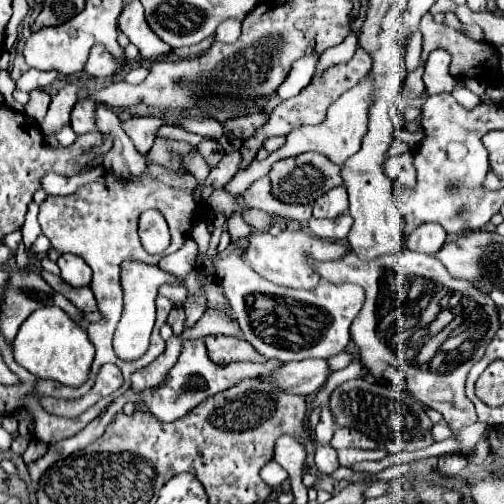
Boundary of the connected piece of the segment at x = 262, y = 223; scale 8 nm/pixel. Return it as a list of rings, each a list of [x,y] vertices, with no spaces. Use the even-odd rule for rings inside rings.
[[[256,208],[248,210],[248,212],[244,214],[244,218],[246,218],[246,222],[252,224],[256,230],[266,230],[266,228],[270,226],[270,222],[272,222],[272,216],[270,216],[270,214],[266,214],[266,212],[262,212],[262,210],[256,210]]]

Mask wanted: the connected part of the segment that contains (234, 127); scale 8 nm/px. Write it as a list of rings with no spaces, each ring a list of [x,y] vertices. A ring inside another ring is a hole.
[[[262,112],[229,120],[223,125],[224,133],[237,138],[248,138],[264,126],[268,119],[269,116]]]

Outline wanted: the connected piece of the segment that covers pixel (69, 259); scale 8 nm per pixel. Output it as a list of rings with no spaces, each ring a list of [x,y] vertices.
[[[62,254],[58,258],[60,276],[72,286],[88,286],[92,280],[90,266],[76,254]]]

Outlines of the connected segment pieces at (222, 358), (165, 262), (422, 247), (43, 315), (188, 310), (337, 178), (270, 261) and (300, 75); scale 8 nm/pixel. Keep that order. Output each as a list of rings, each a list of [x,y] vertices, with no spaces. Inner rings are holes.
[[[206,336],[204,342],[210,360],[218,366],[226,366],[230,362],[264,362],[264,358],[242,338]]]
[[[191,237],[184,242],[184,246],[180,250],[176,250],[174,254],[164,256],[160,260],[160,266],[164,266],[164,270],[170,270],[178,278],[186,278],[186,274],[194,268],[196,256],[198,256],[198,244]]]
[[[426,224],[408,234],[408,250],[422,254],[436,254],[446,240],[446,232],[438,224]]]
[[[46,306],[34,310],[22,322],[14,340],[14,358],[36,378],[48,378],[64,386],[78,388],[88,378],[94,360],[94,344],[90,342],[86,330],[82,330],[76,322],[72,322],[64,310],[56,306]]]
[[[203,292],[199,296],[188,295],[187,303],[183,307],[186,315],[184,328],[190,328],[198,322],[205,311],[205,304],[206,299]]]
[[[304,152],[298,156],[278,160],[270,170],[270,180],[272,180],[272,194],[278,200],[290,202],[290,204],[310,204],[322,194],[326,194],[330,188],[342,186],[340,166],[330,162],[328,156],[318,152]]]
[[[284,230],[278,236],[272,236],[270,232],[258,232],[250,236],[250,246],[244,252],[244,260],[254,268],[254,272],[258,272],[260,276],[264,276],[266,280],[278,286],[312,290],[318,286],[318,274],[314,274],[314,270],[306,264],[302,254],[312,254],[316,260],[330,260],[330,258],[344,256],[346,248],[330,240],[318,240],[316,236],[304,230],[296,230],[296,232]]]
[[[304,56],[304,58],[296,60],[288,78],[286,78],[286,82],[276,90],[278,98],[288,100],[288,98],[296,96],[304,86],[308,86],[310,80],[312,80],[316,64],[318,64],[318,56]]]

